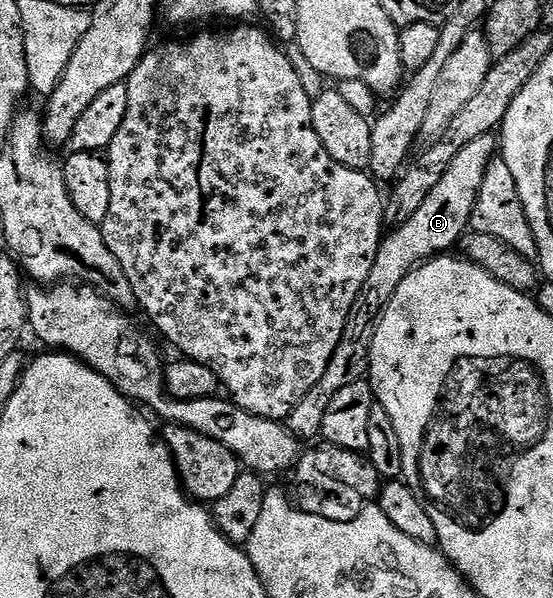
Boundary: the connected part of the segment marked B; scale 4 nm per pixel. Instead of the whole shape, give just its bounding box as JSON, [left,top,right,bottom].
[285,134,497,443]

